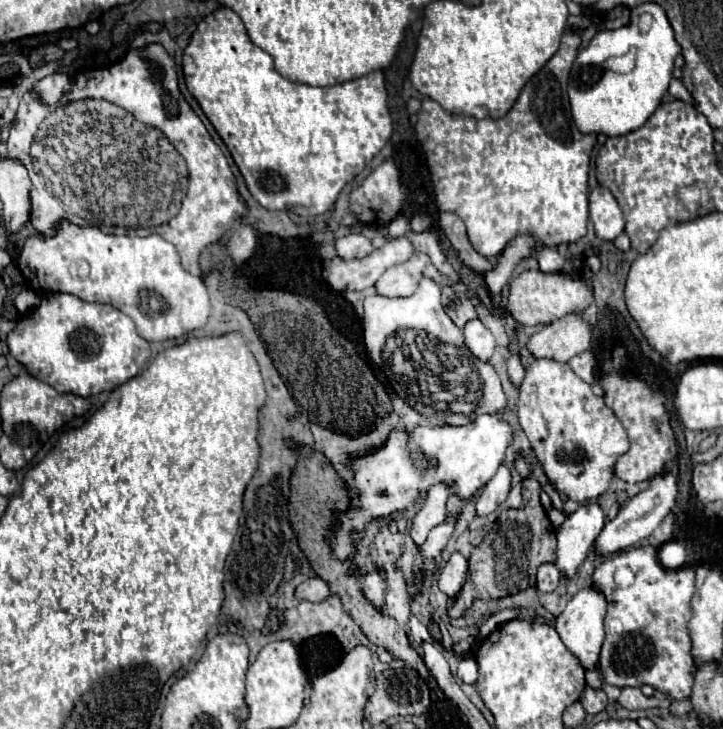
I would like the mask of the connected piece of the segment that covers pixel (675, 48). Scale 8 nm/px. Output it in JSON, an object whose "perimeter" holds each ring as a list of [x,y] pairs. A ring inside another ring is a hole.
{"perimeter":[[[657,3],[637,5],[631,9],[629,25],[597,33],[589,45],[577,53],[569,75],[567,93],[577,129],[581,133],[605,133],[609,137],[619,137],[639,129],[661,105],[679,53],[681,45],[675,41],[673,27]],[[631,49],[637,49],[637,63],[633,71],[613,73],[603,69],[609,57],[623,55]]]}

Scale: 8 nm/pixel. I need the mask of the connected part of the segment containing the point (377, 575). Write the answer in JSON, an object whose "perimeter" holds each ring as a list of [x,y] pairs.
{"perimeter":[[[373,569],[363,577],[363,583],[361,583],[365,599],[379,611],[385,609],[385,593],[387,593],[385,579],[387,579],[387,573],[383,569]]]}

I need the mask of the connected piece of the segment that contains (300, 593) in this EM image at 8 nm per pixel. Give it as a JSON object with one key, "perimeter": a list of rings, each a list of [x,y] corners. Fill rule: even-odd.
{"perimeter":[[[309,577],[301,585],[297,585],[297,589],[295,589],[295,597],[299,597],[299,599],[303,599],[303,597],[327,597],[327,595],[329,595],[329,587],[319,577]]]}

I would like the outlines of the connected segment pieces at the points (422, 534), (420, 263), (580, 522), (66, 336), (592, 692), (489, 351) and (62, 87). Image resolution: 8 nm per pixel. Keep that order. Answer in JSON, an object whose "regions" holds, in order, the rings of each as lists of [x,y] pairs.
{"regions":[[[[433,485],[427,493],[427,497],[421,503],[419,513],[413,517],[413,527],[411,527],[411,539],[415,545],[423,545],[429,531],[445,521],[445,503],[449,499],[449,485]]],[[[417,253],[409,261],[389,267],[375,283],[377,293],[385,295],[385,297],[413,295],[423,277],[425,265],[429,265],[429,257],[425,253]]],[[[597,503],[579,507],[573,515],[557,527],[557,559],[555,567],[561,573],[561,579],[571,581],[577,569],[583,565],[591,547],[595,545],[597,535],[603,529],[605,515]]],[[[47,293],[33,313],[21,317],[19,327],[13,333],[9,333],[7,345],[9,353],[21,365],[25,365],[35,379],[49,383],[59,393],[73,393],[81,397],[91,397],[101,391],[111,391],[123,385],[125,381],[135,377],[137,371],[151,357],[149,343],[135,331],[135,325],[127,315],[123,315],[113,305],[87,303],[69,293]]],[[[585,687],[583,697],[581,697],[581,705],[585,707],[587,713],[599,713],[607,707],[607,695],[601,689],[593,689],[593,687]]],[[[467,321],[463,327],[463,339],[467,349],[481,361],[489,361],[495,351],[495,337],[493,333],[479,321]]],[[[51,73],[47,77],[43,77],[41,81],[35,83],[33,93],[37,93],[41,97],[41,101],[45,101],[47,105],[55,105],[59,103],[59,99],[69,93],[73,81],[71,75],[67,73]]]]}

